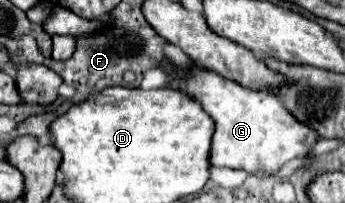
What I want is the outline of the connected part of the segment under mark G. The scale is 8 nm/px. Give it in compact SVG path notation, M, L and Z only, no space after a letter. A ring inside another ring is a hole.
M164 59L160 69L170 75L170 89L178 89L192 99L196 99L202 109L214 119L216 131L210 147L210 163L214 167L232 167L244 169L248 173L266 171L276 175L288 159L306 157L310 153L310 145L318 141L316 131L298 123L280 103L280 99L268 91L258 91L250 87L242 87L236 81L228 81L214 71L192 65L190 71L178 77L178 69L172 61Z

